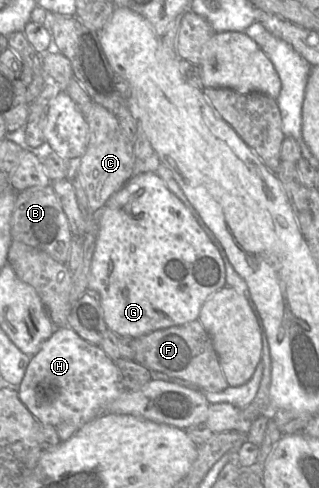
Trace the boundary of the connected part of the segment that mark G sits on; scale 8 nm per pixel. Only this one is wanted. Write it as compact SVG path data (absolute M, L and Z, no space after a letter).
M144 172L132 177L122 188L113 193L105 203L102 211L95 250L92 256L91 268L88 274L87 293L96 292L99 296L103 318L107 327L118 336L138 338L158 329L197 320L202 304L214 292L226 285L226 270L223 259L210 241L204 230L182 201L167 187L157 172Z

